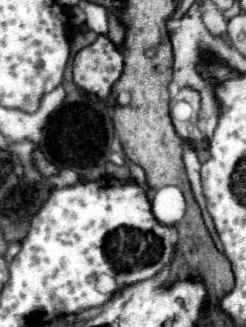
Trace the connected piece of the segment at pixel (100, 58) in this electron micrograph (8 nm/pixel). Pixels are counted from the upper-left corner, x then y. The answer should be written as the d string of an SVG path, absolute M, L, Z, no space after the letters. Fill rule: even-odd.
M100 35L92 45L84 47L75 55L72 67L74 83L87 93L104 100L122 75L124 63L118 47L106 35Z

